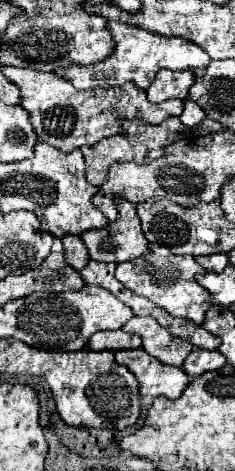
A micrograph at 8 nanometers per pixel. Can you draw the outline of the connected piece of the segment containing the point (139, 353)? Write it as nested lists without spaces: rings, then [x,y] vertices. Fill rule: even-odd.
[[[145,349],[117,351],[117,363],[129,367],[129,371],[141,383],[141,395],[165,395],[169,399],[177,399],[185,387],[191,383],[187,373],[181,367],[171,367],[151,357]]]

